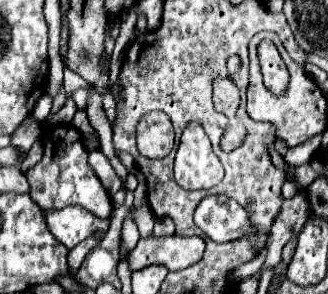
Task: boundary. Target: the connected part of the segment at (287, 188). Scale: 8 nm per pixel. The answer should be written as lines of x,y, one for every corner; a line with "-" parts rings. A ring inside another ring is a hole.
285,181
282,186
282,195
286,201
282,203
278,219
272,223
270,241
268,241
268,255
266,255
266,261
260,269
260,277
266,269
272,269
280,261
284,241
288,241
288,237
292,237
292,233
296,233
296,229
302,229
302,225
308,219
308,201
304,201
304,193
297,194
295,184

